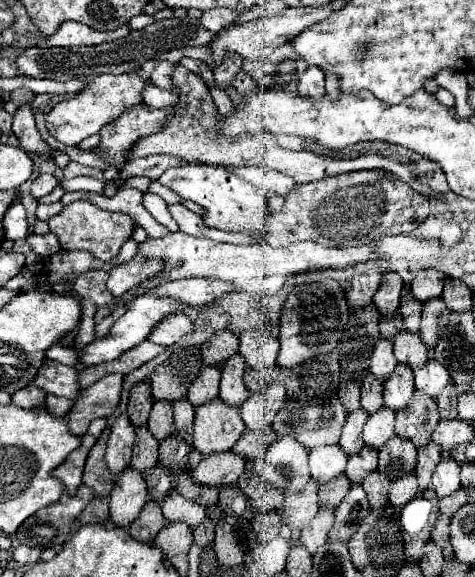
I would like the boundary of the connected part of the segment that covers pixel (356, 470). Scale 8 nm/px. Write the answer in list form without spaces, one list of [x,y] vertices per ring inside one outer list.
[[[366,444],[358,454],[348,456],[348,466],[346,466],[346,472],[344,474],[352,482],[362,482],[366,478],[366,474],[376,468],[376,464],[378,464],[378,450],[376,448],[370,448]]]

